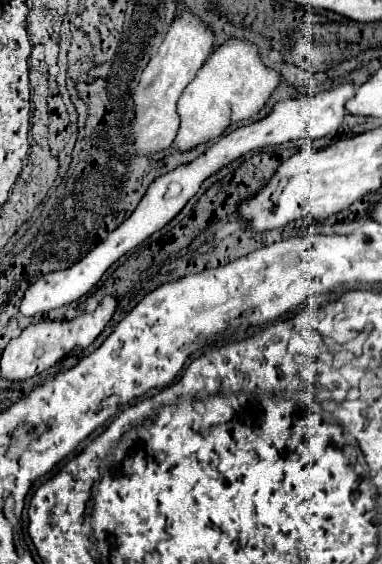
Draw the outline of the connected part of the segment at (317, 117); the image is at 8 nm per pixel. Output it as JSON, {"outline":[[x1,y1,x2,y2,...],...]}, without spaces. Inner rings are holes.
{"outline":[[340,84,332,90,320,92,316,96,310,98,292,98,292,100,282,100,278,102,272,112,258,122,252,122,248,126,242,126,234,132,230,132,228,136,222,136,216,144,212,144,200,158,196,158,190,164,184,164,182,168,176,168,174,172,168,172,166,176,160,176,158,180,154,180,154,184,150,184,146,196,140,200,140,204,136,206,136,210,132,212,132,216,128,220,124,220,116,230,112,230,104,242,100,242,92,252,88,252,82,260,78,260,76,264,72,264,66,270,58,270,58,272,50,272,42,278,38,278,24,294,22,302,20,302,20,314,22,316,36,316,36,314,46,314,54,308,62,308,78,298,82,298,84,294,88,294,94,284,100,280,100,276,120,258,124,256,128,250,132,250,134,246,138,246,140,242,144,242,146,238,150,238,154,232,162,230,184,206,186,202,198,192,198,188,202,186,202,182,206,178,210,178,212,174,216,174,218,170,222,170,224,166,228,166,230,162,234,162,236,158,244,156,246,152,264,148,264,146,276,146,276,144,284,144,284,142,292,142,292,140,300,140,300,138,324,138,332,132,336,132,344,120,344,106,346,102,354,96,356,86,354,84]]}

